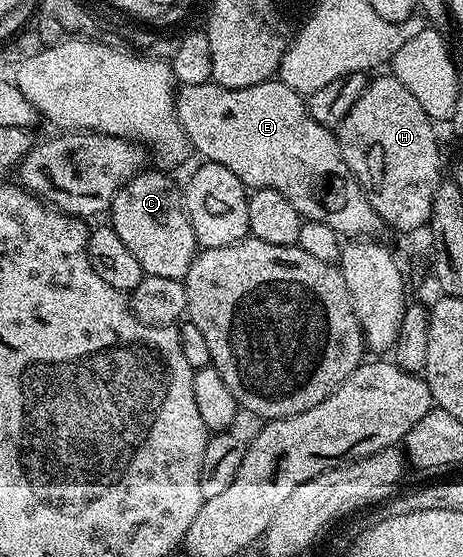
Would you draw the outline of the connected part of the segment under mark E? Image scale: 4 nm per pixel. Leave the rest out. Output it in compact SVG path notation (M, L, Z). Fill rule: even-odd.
M213 80L204 84L188 84L177 87L174 107L193 153L198 153L199 159L224 164L224 168L228 168L228 172L232 172L232 176L240 179L251 191L280 192L280 196L284 196L284 200L288 200L288 204L292 204L305 221L328 224L328 228L346 240L362 240L377 235L374 233L383 229L382 217L376 208L372 208L348 164L344 164L337 133L331 127L312 120L307 99L290 84L271 80L235 90L224 88Z

